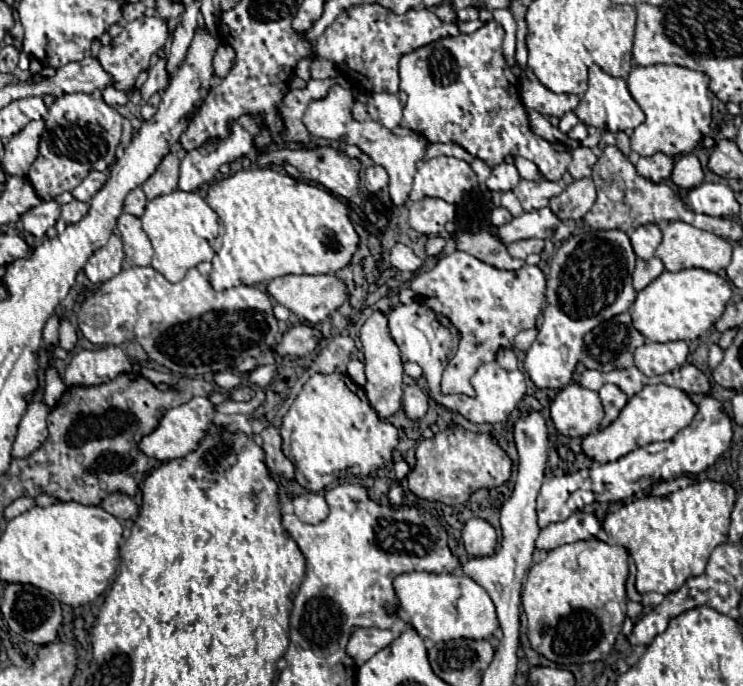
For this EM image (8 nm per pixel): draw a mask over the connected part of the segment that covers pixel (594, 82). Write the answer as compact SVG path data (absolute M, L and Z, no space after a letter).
M596 64L590 66L590 74L588 74L588 92L584 94L584 98L580 100L578 108L574 110L574 114L580 118L580 122L584 122L586 126L594 126L600 130L608 130L608 132L626 132L626 130L634 130L636 126L640 126L644 122L644 112L642 108L634 102L634 98L630 96L626 82L622 78L614 78L606 72L602 72Z

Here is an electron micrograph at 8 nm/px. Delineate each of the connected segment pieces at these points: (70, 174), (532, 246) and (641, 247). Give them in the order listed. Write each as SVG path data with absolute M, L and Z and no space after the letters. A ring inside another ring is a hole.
M64 94L56 98L56 102L48 110L46 126L48 126L48 132L44 132L40 138L40 154L30 166L30 178L28 178L36 194L42 200L54 200L58 194L66 190L74 190L82 182L82 178L86 178L90 170L106 172L114 164L116 160L114 152L116 152L120 143L120 134L122 134L122 116L114 108L108 108L106 104L104 104L104 114L102 114L92 94Z
M518 240L518 242L512 242L508 244L508 252L512 258L520 258L524 260L528 254L536 252L540 254L544 248L544 240Z
M646 224L646 226L638 226L634 232L630 232L630 240L634 246L634 252L638 258L652 258L658 244L662 242L662 232L656 224Z

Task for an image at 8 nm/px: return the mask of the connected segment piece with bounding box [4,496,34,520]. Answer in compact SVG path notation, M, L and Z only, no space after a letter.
M18 498L18 500L14 500L10 506L6 506L6 510L4 510L4 518L6 520L12 520L14 516L18 516L18 514L22 514L22 512L26 512L28 508L32 508L34 506L34 500L32 498Z

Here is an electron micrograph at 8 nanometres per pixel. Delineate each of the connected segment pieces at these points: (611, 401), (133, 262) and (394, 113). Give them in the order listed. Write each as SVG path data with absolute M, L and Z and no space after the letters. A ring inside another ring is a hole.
M606 384L598 390L598 396L602 400L602 406L604 406L604 418L602 418L602 424L600 428L606 428L618 414L620 410L624 408L624 404L628 402L628 396L614 384Z
M122 214L118 218L118 234L124 242L126 262L130 266L150 266L152 244L140 226L140 220L132 214Z
M388 92L372 94L366 106L368 106L370 118L384 124L386 128L396 128L402 120L402 104L394 94L388 94Z

